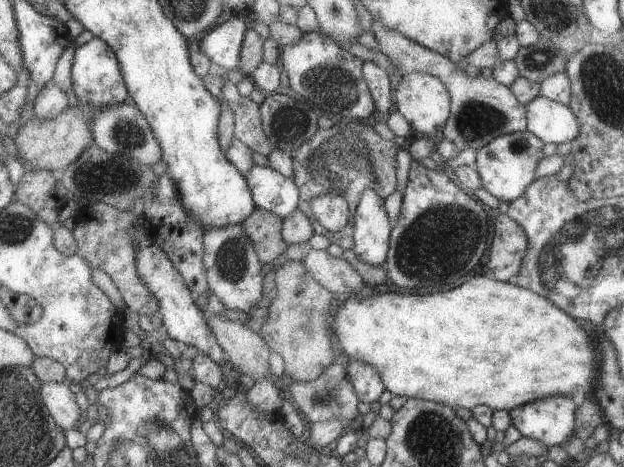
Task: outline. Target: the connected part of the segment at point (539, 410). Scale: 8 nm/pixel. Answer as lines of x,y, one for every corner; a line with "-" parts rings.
554,395
533,400
514,407
510,411
510,423
522,436
543,443
545,450
552,445
563,446
563,443
573,436
575,403
571,396

